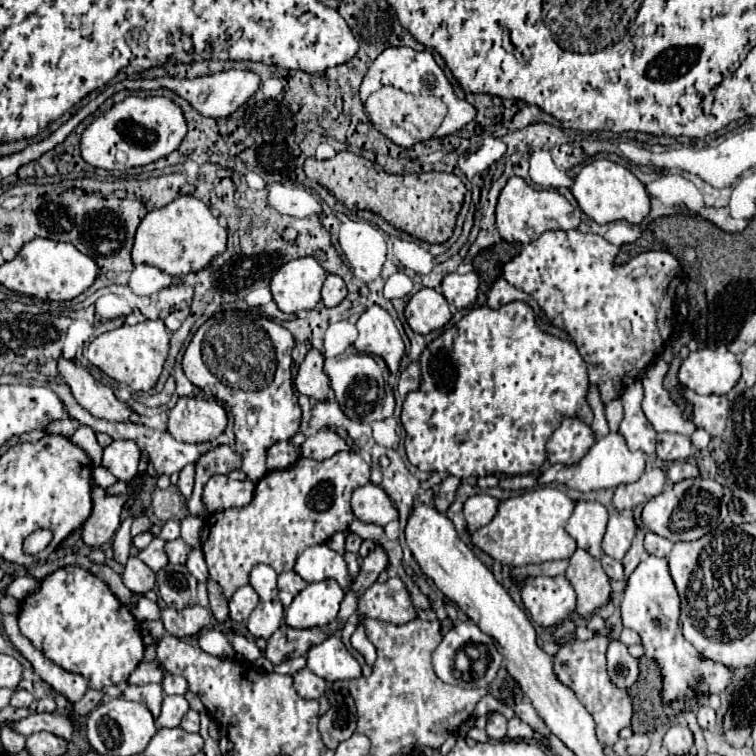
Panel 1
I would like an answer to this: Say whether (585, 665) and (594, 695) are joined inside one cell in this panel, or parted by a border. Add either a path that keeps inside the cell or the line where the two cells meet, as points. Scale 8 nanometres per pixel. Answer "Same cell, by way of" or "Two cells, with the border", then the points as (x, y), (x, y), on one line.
Same cell, by way of (592, 680)

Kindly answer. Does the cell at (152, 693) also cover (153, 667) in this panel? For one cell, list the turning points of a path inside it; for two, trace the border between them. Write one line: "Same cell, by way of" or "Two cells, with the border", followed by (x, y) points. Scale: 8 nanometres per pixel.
Two cells, with the border (129, 685), (133, 684), (143, 686), (149, 683), (161, 683)

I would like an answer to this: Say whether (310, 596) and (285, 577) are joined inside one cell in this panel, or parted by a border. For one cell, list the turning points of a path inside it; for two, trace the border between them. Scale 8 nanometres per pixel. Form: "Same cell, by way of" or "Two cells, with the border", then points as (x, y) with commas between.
Two cells, with the border (285, 609), (292, 603), (294, 596), (304, 590), (309, 583)

